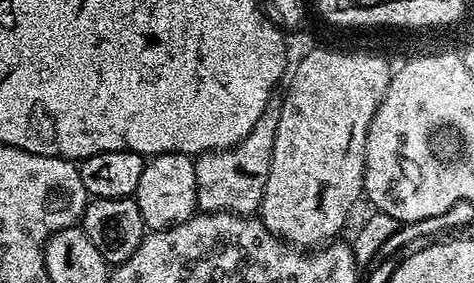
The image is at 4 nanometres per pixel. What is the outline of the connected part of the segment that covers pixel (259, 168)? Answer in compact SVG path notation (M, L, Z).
M269 109L241 143L229 147L227 151L205 153L195 160L196 206L201 212L230 211L234 215L246 216L259 212L260 202L264 199L266 177L270 177L277 125L278 114Z

